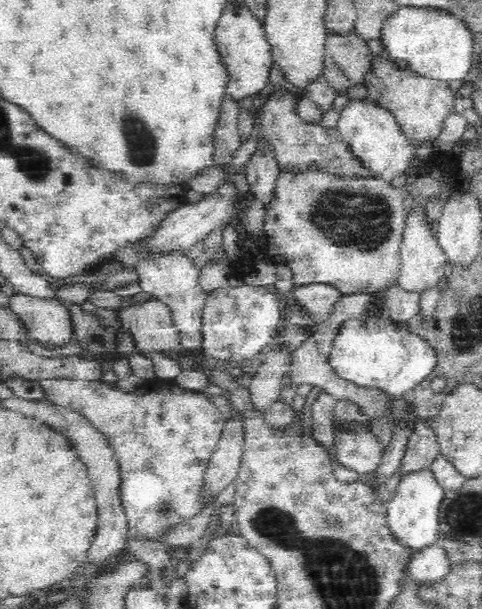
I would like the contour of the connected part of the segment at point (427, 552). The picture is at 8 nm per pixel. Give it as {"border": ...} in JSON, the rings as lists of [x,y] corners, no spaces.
{"border":[[[432,543],[416,552],[408,566],[408,576],[416,576],[423,583],[437,580],[438,577],[445,576],[450,564],[444,548]]]}

